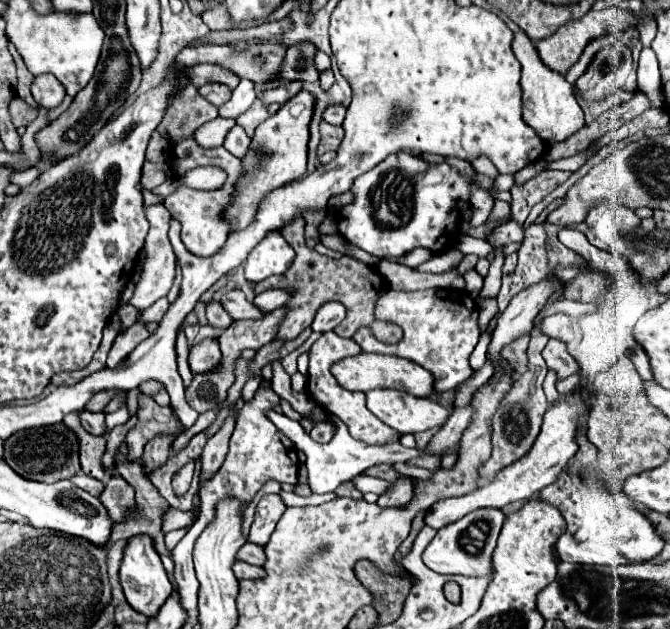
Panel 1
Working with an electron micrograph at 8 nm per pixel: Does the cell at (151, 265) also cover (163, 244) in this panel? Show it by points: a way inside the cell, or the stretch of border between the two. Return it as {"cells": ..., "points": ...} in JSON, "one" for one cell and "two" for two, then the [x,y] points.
{"cells":"one","points":[[161,257]]}

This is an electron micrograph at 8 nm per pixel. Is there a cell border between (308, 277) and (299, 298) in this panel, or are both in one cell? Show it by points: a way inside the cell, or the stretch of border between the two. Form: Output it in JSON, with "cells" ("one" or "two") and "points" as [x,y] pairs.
{"cells":"one","points":[[306,291]]}

